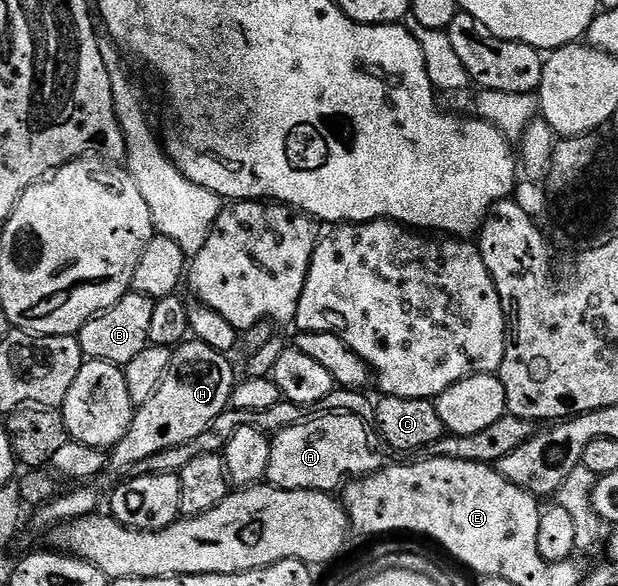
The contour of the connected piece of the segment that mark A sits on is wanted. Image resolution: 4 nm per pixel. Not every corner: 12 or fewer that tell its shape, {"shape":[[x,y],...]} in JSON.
{"shape":[[325,413],[271,437],[266,480],[334,494],[381,468],[368,422]]}

